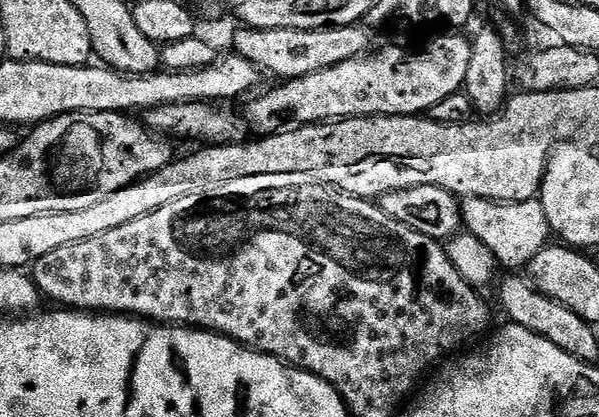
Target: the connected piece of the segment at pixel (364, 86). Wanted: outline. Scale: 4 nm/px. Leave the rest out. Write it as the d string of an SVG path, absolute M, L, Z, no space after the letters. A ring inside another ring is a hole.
M437 34L433 41L426 48L421 48L418 52L400 52L397 48L385 48L382 52L374 51L372 54L357 56L354 60L341 62L339 66L331 66L327 70L319 70L315 74L307 74L303 78L295 78L278 83L278 88L273 88L270 92L265 92L262 96L254 95L253 101L249 104L249 109L243 113L244 119L247 121L248 127L252 129L258 137L274 136L275 134L283 134L284 132L293 132L299 126L307 124L323 124L335 120L354 120L360 116L415 116L418 114L428 113L429 109L434 108L439 102L443 102L443 98L447 98L451 94L462 91L465 87L465 79L467 78L467 62L471 62L471 43L465 40L461 34Z

